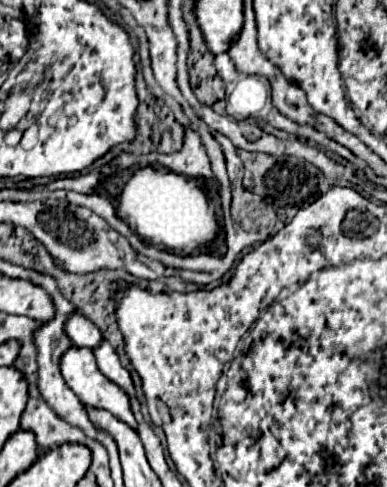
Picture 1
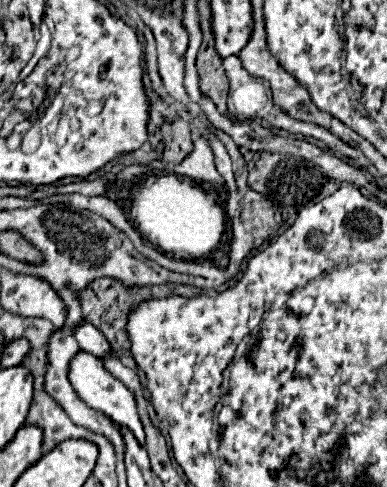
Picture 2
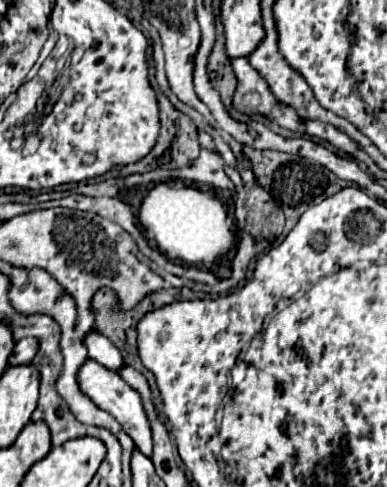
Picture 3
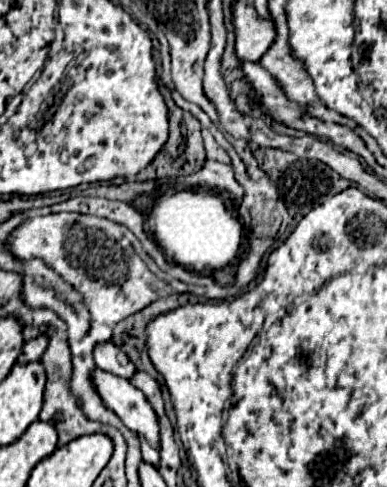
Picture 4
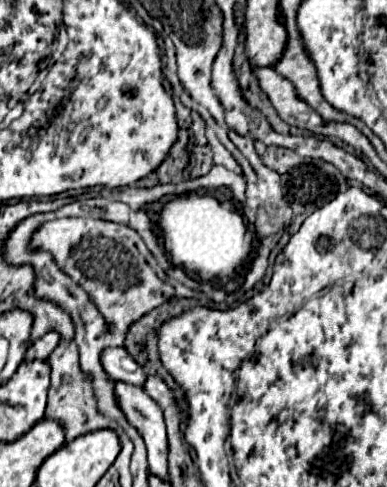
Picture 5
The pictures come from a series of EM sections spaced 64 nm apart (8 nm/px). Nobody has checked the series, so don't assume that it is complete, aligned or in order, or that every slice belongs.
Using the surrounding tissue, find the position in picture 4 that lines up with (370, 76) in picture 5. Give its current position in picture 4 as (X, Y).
(370, 76)

